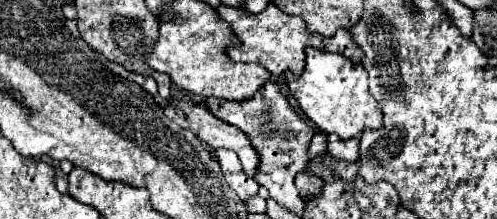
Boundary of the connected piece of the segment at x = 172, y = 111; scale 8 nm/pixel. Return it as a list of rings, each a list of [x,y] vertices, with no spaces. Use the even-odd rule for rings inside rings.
[[[175,99],[175,101],[171,101],[171,103],[167,105],[167,109],[165,109],[165,115],[167,115],[169,119],[173,119],[179,127],[183,127],[183,129],[195,133],[195,135],[197,135],[203,143],[207,143],[211,149],[221,149],[221,147],[223,147],[223,149],[235,151],[235,153],[239,155],[241,167],[243,167],[243,171],[247,173],[247,177],[251,177],[251,179],[255,177],[255,173],[257,173],[257,169],[259,169],[259,153],[255,153],[255,147],[251,145],[249,137],[247,137],[241,129],[235,129],[233,125],[229,125],[229,123],[221,121],[219,117],[211,115],[205,105],[197,105],[197,103],[193,103],[193,101],[185,101],[185,99]]]

